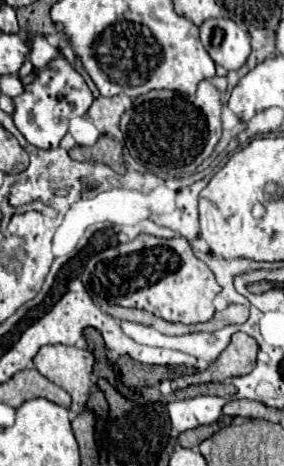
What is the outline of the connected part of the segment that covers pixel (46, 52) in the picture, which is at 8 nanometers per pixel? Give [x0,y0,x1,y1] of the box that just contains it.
[29,37,59,69]

